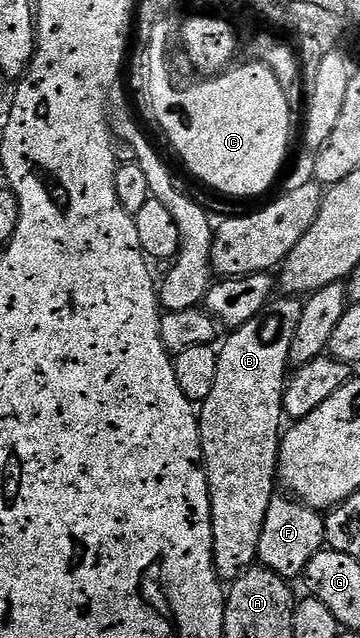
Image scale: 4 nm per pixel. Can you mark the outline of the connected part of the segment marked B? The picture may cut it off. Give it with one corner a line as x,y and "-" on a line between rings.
299,298
283,299
287,300
276,299
265,305
258,316
249,318
245,326
234,329
228,335
231,337
224,342
223,348
218,349
217,378
213,381
213,390
209,390
209,398
201,401
197,412
199,437
203,443
203,468
207,472
211,495
215,569
224,582
236,580
244,568
256,563
261,526
265,526
265,510
269,510
269,502
277,494
279,442
285,421
283,386
289,375
293,334
297,332
297,322
301,320
304,305

